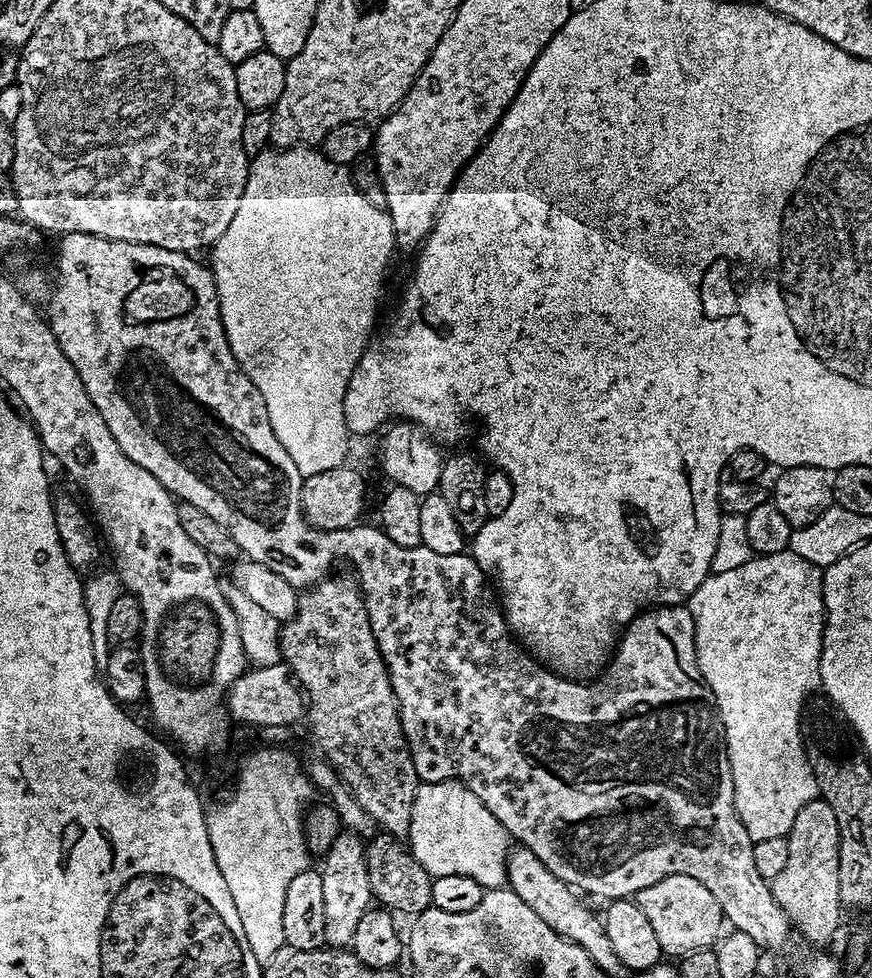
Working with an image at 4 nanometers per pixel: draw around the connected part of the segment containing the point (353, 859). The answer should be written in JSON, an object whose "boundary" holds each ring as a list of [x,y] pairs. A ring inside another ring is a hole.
{"boundary":[[[348,830],[341,831],[328,848],[322,867],[322,898],[326,901],[324,944],[332,950],[344,950],[351,945],[358,922],[373,907],[370,878],[366,874],[365,841]]]}

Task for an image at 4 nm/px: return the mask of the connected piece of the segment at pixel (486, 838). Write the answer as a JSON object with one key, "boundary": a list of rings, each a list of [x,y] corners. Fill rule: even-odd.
{"boundary":[[[421,783],[407,839],[412,840],[412,857],[433,878],[458,875],[472,878],[485,890],[505,887],[508,879],[506,853],[510,848],[510,837],[498,818],[494,818],[494,814],[464,784]]]}

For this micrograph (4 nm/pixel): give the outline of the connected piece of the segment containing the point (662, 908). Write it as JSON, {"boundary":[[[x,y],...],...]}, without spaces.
{"boundary":[[[688,876],[662,878],[662,882],[654,882],[654,886],[646,886],[646,890],[638,893],[638,903],[654,934],[658,934],[665,957],[683,958],[690,952],[708,950],[721,939],[722,913],[714,894],[702,882],[690,880]]]}

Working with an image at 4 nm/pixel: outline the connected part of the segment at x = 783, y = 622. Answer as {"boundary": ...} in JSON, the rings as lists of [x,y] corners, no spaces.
{"boundary":[[[786,551],[786,552],[779,552],[779,553],[778,553],[778,554],[770,554],[770,555],[769,555],[769,556],[761,556],[761,555],[757,555],[757,556],[756,556],[756,557],[755,557],[755,558],[753,558],[753,559],[750,559],[750,560],[749,560],[749,561],[748,561],[748,562],[746,562],[746,564],[745,564],[745,565],[742,565],[742,566],[739,566],[739,567],[735,567],[735,569],[734,569],[734,570],[729,570],[729,571],[727,571],[727,572],[726,572],[726,573],[711,573],[711,574],[710,574],[710,575],[709,575],[709,576],[708,576],[708,577],[707,577],[707,578],[706,578],[706,579],[705,579],[705,580],[703,580],[703,581],[702,581],[702,582],[701,582],[701,584],[700,584],[700,585],[699,585],[699,586],[698,586],[698,590],[694,590],[694,594],[693,594],[693,595],[692,595],[692,596],[690,596],[690,597],[688,597],[688,599],[687,599],[687,601],[686,601],[686,606],[687,606],[687,608],[688,608],[688,609],[690,609],[690,610],[691,610],[691,611],[692,611],[692,617],[693,617],[693,618],[695,618],[695,619],[696,619],[696,665],[697,665],[697,666],[698,666],[698,667],[700,667],[700,673],[702,673],[702,674],[703,674],[703,675],[704,675],[704,681],[706,681],[706,682],[707,682],[707,683],[708,683],[708,685],[709,685],[709,686],[710,686],[710,690],[711,690],[711,691],[712,691],[712,693],[713,693],[713,694],[715,694],[715,696],[716,696],[716,709],[717,709],[717,710],[718,710],[718,711],[720,711],[720,720],[721,720],[721,721],[722,721],[722,723],[724,723],[724,741],[725,741],[725,742],[726,742],[726,743],[728,743],[728,757],[729,757],[729,758],[730,758],[730,770],[731,770],[731,771],[732,771],[732,777],[733,777],[733,778],[734,778],[734,798],[735,798],[735,799],[736,799],[736,812],[737,812],[737,813],[738,813],[738,815],[739,815],[739,816],[740,816],[740,821],[742,821],[742,822],[743,822],[743,823],[744,823],[744,825],[745,825],[745,826],[746,826],[746,830],[747,830],[747,831],[748,831],[748,832],[749,832],[749,834],[750,834],[750,835],[752,835],[752,837],[753,837],[753,838],[759,838],[759,837],[762,837],[762,836],[765,836],[765,837],[766,837],[766,838],[774,838],[774,837],[775,837],[775,836],[787,836],[787,834],[788,834],[788,831],[789,831],[789,830],[791,830],[791,829],[792,829],[792,827],[793,827],[793,826],[794,826],[794,818],[798,818],[798,810],[802,810],[802,806],[806,806],[806,805],[807,805],[807,804],[809,804],[809,802],[810,802],[810,801],[812,801],[812,800],[815,800],[815,799],[817,799],[817,796],[818,796],[818,785],[817,785],[817,783],[816,783],[816,775],[815,775],[815,773],[813,773],[813,772],[812,772],[812,765],[811,765],[811,763],[810,763],[810,761],[809,761],[809,758],[808,758],[808,753],[807,753],[807,751],[806,751],[806,740],[805,740],[805,737],[804,737],[804,736],[803,736],[803,735],[802,735],[802,728],[801,728],[801,732],[800,732],[800,711],[802,711],[802,710],[803,710],[803,708],[804,708],[804,699],[806,699],[806,698],[807,698],[807,696],[808,696],[808,695],[810,695],[810,694],[811,694],[811,692],[812,692],[812,687],[814,687],[814,686],[815,686],[815,687],[817,687],[817,685],[819,685],[819,684],[820,684],[820,651],[821,651],[821,650],[822,650],[822,642],[823,642],[823,641],[824,641],[824,618],[825,618],[825,614],[824,614],[824,577],[823,577],[823,575],[822,575],[822,572],[821,572],[821,569],[820,569],[820,568],[819,568],[819,567],[816,567],[816,566],[815,566],[815,565],[813,565],[813,564],[811,564],[811,563],[810,563],[810,562],[808,562],[808,561],[807,561],[807,560],[805,560],[805,559],[804,559],[804,558],[802,558],[802,557],[800,557],[800,556],[799,556],[799,555],[798,555],[798,554],[796,554],[796,553],[794,553],[794,552],[792,552],[792,551]]]}

